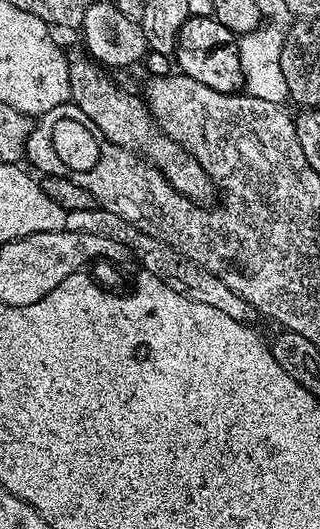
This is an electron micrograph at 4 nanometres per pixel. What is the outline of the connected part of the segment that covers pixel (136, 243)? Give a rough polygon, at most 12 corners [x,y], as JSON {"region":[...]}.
{"region":[[68,208],[64,229],[125,243],[143,273],[248,323],[254,306],[108,209]]}

